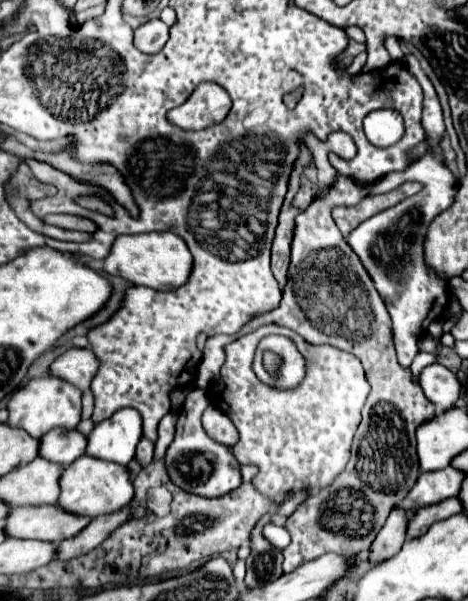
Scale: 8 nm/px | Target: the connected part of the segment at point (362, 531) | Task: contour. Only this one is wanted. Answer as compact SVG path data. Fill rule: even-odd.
M338 177L329 189L328 193L316 197L312 205L294 221L296 227L290 249L288 282L278 309L254 317L252 323L242 327L236 335L210 337L204 347L196 379L200 389L208 389L220 379L220 367L226 361L224 347L268 323L290 327L312 345L332 345L362 361L366 379L370 383L370 393L362 409L362 423L354 435L352 457L346 469L328 487L322 487L316 491L316 495L310 495L288 517L286 529L292 535L292 543L284 549L284 573L290 573L302 563L324 553L352 557L370 547L376 537L374 527L384 527L390 511L418 481L420 463L416 455L416 429L436 417L434 403L430 403L422 389L412 381L410 369L398 367L392 343L392 323L386 305L378 291L374 291L370 277L332 221L331 210L334 206L354 206L363 198L363 185L351 177ZM304 279L308 279L308 307ZM342 489L362 491L364 497L356 499L356 503L354 499L342 499Z

